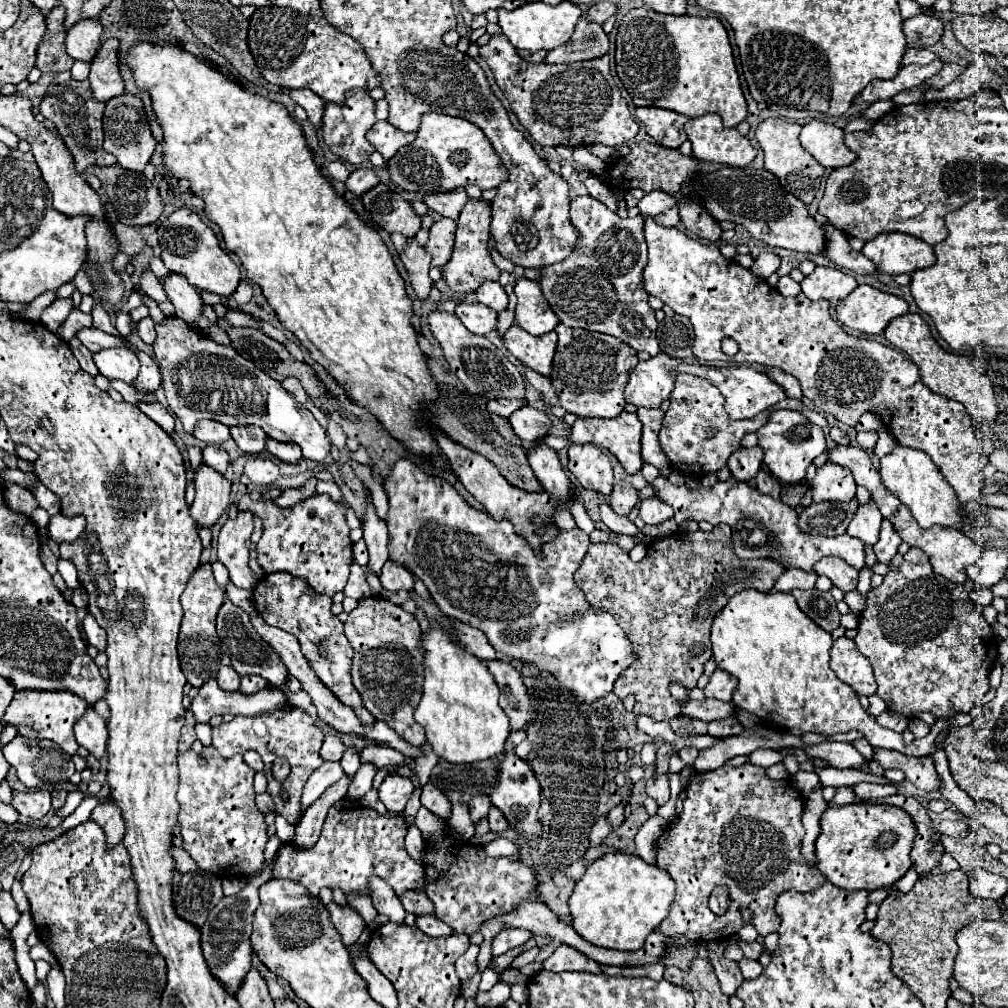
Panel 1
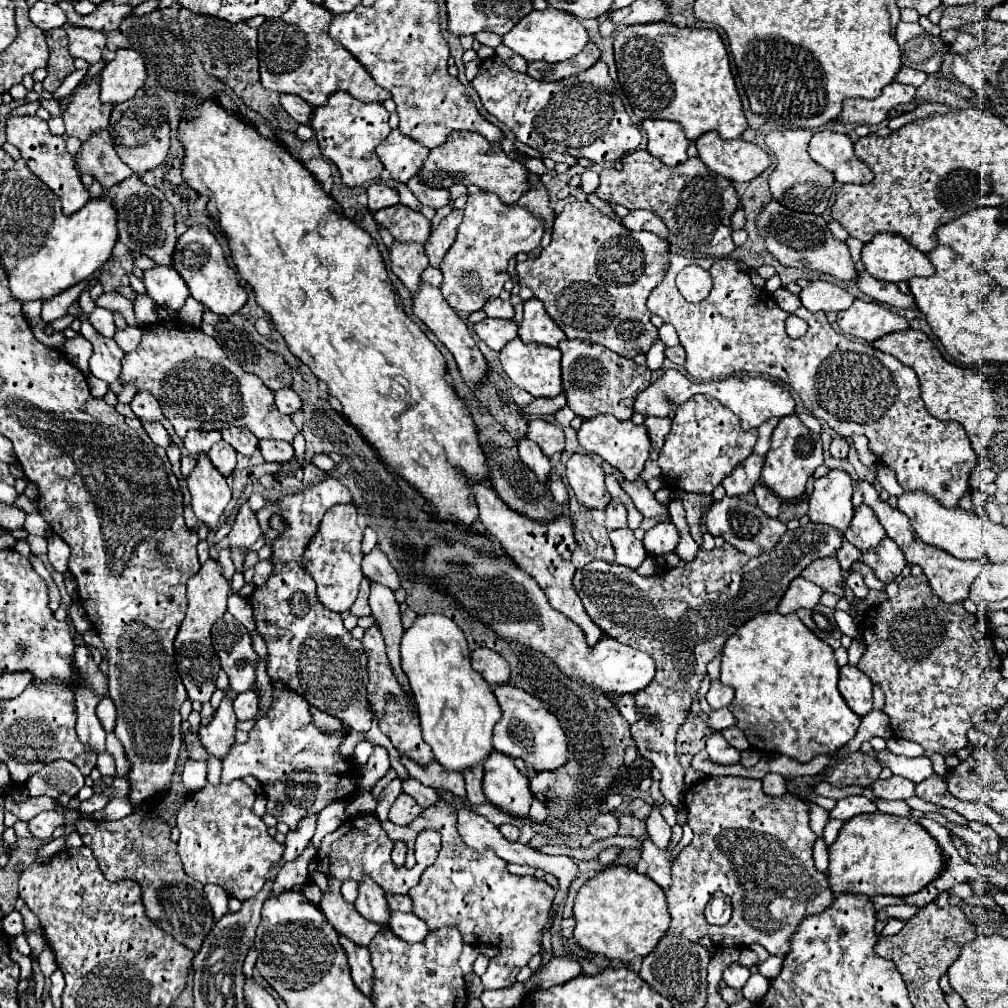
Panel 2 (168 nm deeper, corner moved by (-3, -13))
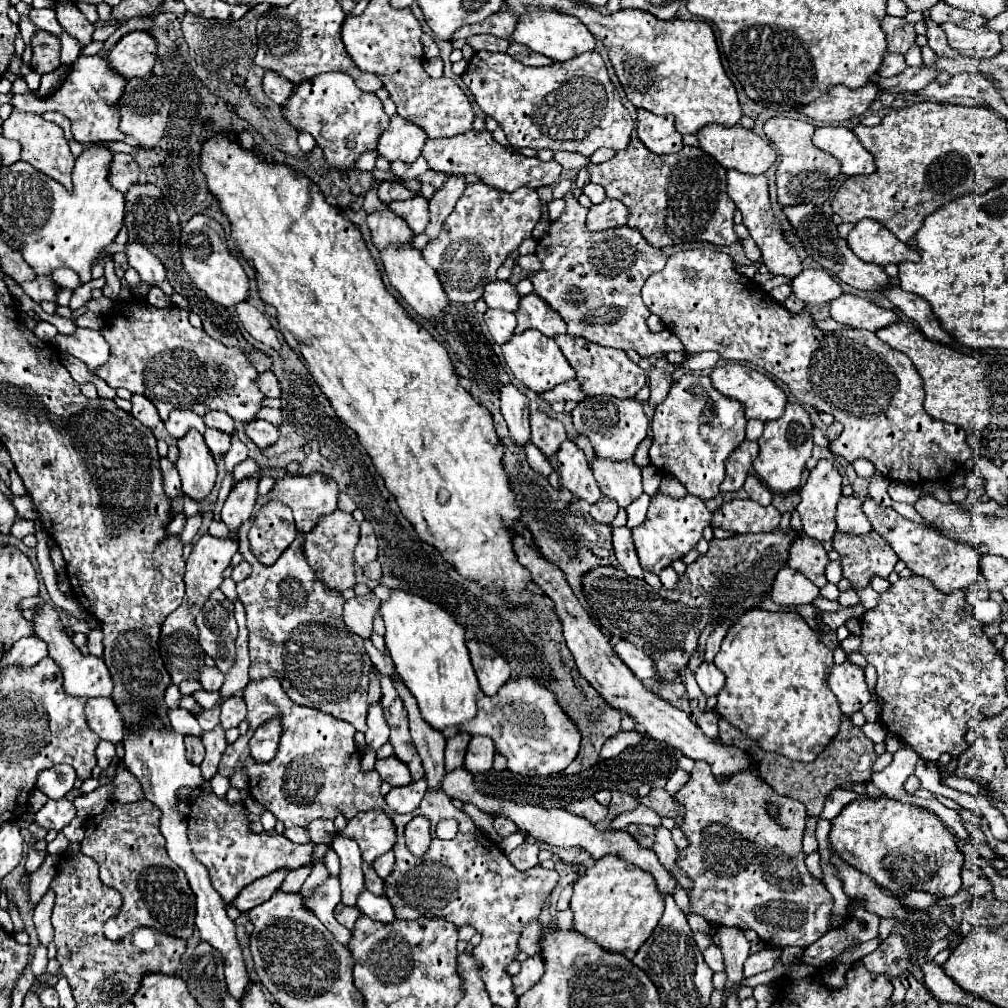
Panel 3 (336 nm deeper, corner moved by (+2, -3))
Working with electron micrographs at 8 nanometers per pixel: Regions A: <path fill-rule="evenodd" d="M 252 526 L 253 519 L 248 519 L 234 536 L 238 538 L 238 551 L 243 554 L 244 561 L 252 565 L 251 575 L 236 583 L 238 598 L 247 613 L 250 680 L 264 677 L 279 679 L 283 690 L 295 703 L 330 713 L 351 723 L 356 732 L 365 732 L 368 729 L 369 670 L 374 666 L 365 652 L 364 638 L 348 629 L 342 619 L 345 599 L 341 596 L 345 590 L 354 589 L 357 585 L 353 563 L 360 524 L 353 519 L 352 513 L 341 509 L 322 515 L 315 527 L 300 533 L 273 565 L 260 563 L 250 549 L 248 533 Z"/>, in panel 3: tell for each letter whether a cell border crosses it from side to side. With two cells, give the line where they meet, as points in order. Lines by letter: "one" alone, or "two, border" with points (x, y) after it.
A: two, border (300, 536), (303, 541), (303, 556), (312, 569), (313, 574), (329, 590), (341, 593)

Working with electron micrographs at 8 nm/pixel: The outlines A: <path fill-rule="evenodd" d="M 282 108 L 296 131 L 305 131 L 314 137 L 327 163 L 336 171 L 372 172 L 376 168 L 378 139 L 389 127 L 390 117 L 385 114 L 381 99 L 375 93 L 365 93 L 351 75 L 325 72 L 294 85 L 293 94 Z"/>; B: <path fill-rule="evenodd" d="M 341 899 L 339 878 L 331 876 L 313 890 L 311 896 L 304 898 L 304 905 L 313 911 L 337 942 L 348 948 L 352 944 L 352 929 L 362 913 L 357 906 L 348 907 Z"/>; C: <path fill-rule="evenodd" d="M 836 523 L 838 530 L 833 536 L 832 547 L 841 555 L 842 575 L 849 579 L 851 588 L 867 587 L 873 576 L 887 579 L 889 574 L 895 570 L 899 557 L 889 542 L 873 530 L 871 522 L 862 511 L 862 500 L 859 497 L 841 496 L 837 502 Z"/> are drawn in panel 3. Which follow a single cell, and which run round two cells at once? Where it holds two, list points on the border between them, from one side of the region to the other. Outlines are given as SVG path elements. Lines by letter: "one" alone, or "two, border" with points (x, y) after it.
A: two, border (375, 150), (365, 152), (356, 161), (355, 169)
B: two, border (340, 902), (334, 907), (333, 916), (351, 931)
C: two, border (838, 530), (854, 535), (864, 534), (872, 530)

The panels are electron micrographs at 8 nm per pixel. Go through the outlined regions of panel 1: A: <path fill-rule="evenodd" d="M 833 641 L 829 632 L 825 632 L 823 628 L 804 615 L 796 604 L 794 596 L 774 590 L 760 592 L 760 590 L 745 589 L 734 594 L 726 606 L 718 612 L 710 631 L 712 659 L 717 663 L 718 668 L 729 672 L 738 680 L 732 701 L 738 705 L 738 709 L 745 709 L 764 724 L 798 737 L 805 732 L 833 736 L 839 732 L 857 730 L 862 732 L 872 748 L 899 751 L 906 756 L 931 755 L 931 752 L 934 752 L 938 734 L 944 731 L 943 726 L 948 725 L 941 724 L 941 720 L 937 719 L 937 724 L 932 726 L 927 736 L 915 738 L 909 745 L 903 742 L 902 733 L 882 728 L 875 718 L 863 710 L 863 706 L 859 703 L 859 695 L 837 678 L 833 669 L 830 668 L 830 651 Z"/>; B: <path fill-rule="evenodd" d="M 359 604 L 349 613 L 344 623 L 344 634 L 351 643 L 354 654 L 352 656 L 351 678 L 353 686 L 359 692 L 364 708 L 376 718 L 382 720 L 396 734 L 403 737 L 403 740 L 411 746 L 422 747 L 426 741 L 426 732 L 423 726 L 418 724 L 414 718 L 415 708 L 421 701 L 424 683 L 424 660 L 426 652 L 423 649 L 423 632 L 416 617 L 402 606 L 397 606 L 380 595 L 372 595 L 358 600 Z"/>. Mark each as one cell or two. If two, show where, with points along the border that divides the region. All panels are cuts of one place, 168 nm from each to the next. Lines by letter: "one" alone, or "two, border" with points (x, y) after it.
A: one
B: one

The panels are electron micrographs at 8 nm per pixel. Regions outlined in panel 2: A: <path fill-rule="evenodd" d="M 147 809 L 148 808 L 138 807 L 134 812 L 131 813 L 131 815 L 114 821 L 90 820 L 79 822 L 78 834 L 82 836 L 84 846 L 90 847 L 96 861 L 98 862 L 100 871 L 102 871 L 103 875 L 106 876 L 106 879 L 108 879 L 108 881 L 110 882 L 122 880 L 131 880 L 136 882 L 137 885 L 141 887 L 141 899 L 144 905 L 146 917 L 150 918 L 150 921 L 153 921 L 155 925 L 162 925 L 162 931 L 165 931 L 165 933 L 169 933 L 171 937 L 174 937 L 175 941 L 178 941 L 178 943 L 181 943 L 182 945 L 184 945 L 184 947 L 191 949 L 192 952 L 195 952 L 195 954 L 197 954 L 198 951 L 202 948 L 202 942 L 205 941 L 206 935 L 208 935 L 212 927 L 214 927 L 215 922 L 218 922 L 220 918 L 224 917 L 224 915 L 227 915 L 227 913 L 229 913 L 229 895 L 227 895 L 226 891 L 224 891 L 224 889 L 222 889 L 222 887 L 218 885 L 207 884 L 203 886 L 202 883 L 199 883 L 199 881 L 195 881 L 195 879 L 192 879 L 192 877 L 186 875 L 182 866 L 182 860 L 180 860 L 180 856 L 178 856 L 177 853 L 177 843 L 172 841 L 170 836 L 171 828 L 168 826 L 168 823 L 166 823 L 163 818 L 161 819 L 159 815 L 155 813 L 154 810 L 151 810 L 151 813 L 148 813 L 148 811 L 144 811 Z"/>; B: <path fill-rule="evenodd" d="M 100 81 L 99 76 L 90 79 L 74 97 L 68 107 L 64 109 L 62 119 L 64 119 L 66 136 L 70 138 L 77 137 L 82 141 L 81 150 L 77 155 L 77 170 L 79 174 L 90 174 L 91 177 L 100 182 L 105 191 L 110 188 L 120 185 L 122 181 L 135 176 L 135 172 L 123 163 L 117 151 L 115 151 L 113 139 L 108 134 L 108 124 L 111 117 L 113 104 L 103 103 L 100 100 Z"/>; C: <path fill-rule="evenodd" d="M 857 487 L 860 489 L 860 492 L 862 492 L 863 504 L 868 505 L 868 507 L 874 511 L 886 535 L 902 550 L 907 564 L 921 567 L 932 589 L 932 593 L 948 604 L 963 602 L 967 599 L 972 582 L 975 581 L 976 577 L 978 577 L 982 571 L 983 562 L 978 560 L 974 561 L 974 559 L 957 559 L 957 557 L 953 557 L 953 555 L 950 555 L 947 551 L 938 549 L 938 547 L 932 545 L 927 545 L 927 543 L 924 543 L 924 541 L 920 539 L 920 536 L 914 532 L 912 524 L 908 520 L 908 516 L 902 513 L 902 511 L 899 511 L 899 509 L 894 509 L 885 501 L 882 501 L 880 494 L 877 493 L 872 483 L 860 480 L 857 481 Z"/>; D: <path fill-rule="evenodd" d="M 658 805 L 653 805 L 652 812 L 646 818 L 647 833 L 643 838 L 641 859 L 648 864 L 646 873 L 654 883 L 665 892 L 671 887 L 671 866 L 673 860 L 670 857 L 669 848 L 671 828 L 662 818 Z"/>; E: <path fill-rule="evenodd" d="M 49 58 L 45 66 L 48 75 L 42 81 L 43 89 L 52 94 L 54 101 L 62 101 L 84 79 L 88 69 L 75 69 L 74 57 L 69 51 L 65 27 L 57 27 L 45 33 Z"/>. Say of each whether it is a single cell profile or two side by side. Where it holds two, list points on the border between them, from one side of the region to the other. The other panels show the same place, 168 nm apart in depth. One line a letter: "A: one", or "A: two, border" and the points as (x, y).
A: two, border (203, 886), (203, 895), (209, 904), (212, 918), (215, 921)
B: two, border (106, 130), (99, 130), (82, 142)
C: one
D: two, border (645, 838), (647, 837), (660, 849), (666, 850)
E: two, border (75, 70), (67, 75), (51, 93)

